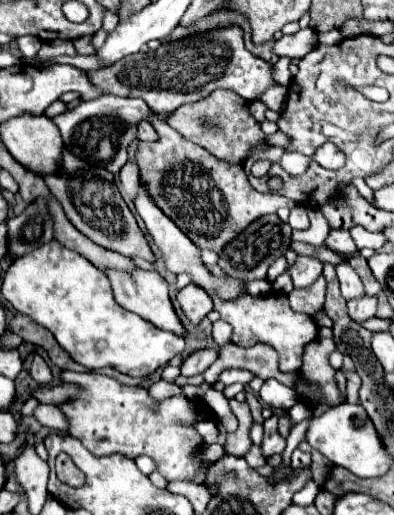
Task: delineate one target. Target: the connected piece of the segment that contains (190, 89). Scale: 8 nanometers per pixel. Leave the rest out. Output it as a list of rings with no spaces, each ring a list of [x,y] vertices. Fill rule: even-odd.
[[[228,24],[176,42],[162,42],[158,50],[126,56],[108,68],[88,72],[88,78],[104,94],[140,96],[156,112],[174,112],[182,104],[206,98],[216,88],[228,88],[246,100],[254,100],[264,88],[274,84],[272,64],[246,50],[244,32],[238,24]]]

